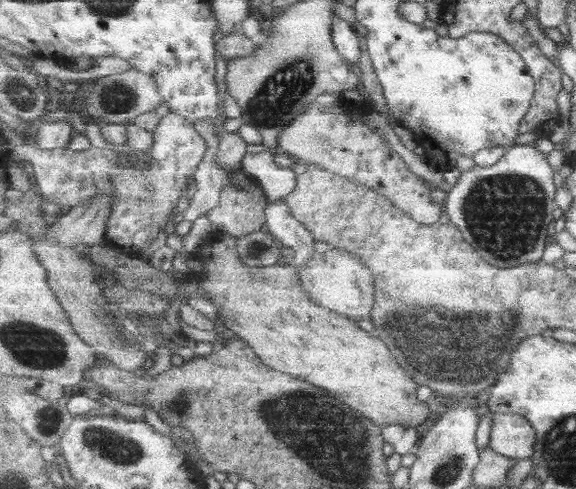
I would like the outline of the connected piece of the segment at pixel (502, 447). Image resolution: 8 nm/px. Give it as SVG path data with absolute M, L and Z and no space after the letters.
M494 413L488 446L509 459L535 456L537 429L526 417L510 413Z

